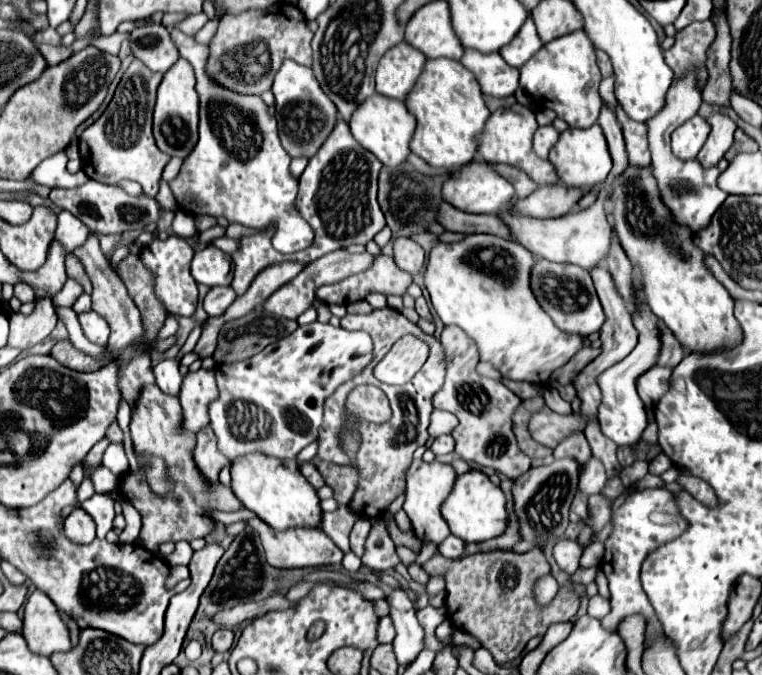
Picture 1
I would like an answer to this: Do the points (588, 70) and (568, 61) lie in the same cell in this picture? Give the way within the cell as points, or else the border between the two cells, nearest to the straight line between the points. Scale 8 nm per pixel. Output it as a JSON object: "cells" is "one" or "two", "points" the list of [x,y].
{"cells":"one","points":[[578,61]]}

